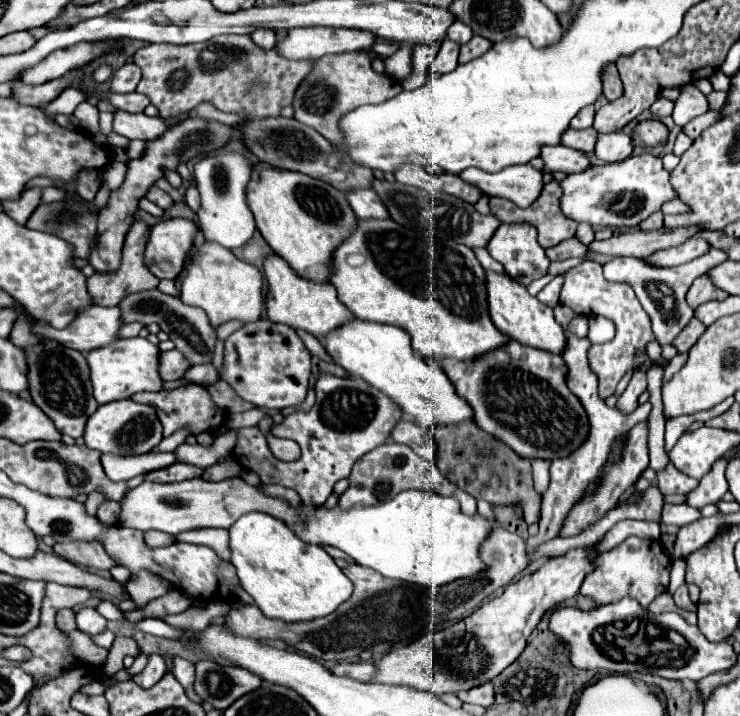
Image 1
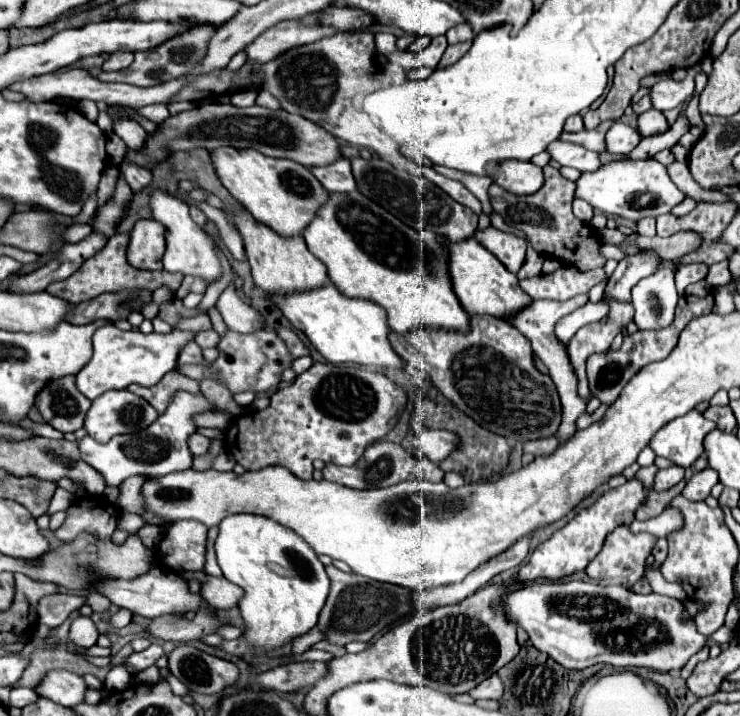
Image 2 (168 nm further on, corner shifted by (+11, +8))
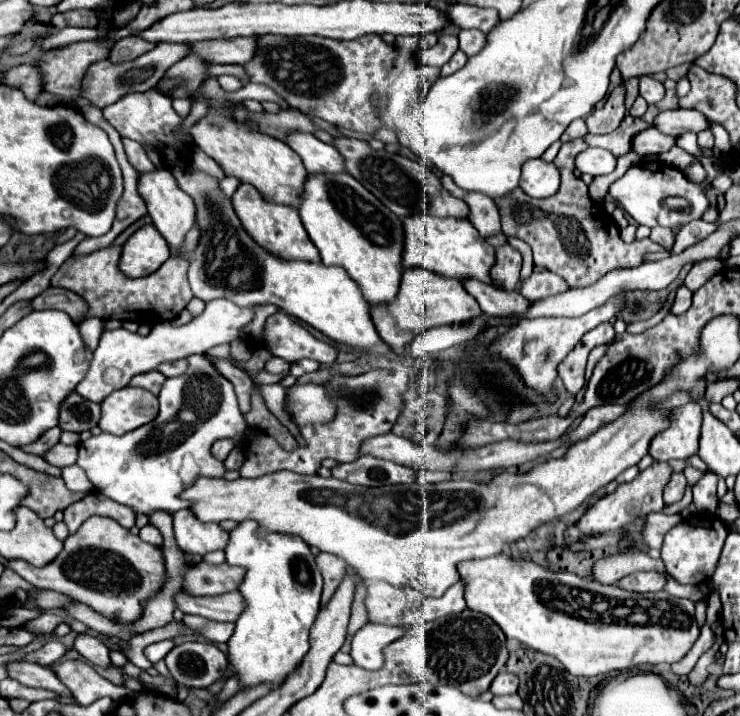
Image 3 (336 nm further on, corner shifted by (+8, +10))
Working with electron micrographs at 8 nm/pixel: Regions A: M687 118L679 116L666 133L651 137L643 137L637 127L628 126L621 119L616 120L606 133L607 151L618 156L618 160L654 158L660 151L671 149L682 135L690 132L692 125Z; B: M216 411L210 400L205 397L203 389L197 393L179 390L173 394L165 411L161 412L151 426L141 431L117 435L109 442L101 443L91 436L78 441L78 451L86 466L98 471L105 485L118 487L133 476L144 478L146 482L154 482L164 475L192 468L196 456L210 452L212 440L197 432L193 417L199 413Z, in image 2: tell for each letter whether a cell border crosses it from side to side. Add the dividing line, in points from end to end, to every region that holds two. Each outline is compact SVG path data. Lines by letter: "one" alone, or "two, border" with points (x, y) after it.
A: two, border (644, 137), (631, 152), (618, 156)
B: two, border (196, 432), (188, 439), (188, 447), (195, 456)

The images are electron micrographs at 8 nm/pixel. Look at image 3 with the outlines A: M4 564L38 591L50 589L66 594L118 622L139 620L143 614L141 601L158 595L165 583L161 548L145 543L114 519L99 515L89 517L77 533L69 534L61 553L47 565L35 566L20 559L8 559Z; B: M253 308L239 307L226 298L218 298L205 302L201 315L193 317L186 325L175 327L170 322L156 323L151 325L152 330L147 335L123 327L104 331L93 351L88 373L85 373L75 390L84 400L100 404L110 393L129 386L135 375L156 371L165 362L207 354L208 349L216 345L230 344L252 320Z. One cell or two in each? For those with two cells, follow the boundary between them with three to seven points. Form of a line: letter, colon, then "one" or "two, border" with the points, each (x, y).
A: one
B: one

